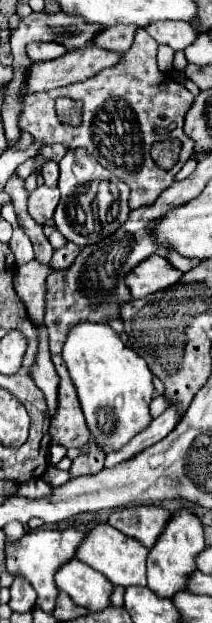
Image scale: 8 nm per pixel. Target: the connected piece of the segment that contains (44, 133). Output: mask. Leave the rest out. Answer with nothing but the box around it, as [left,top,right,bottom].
[20,28,194,210]

